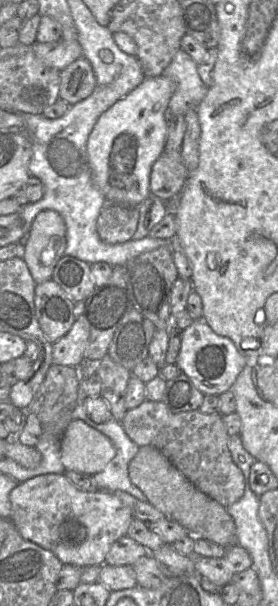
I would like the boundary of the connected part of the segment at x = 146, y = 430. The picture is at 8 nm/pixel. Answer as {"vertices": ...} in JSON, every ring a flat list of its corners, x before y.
{"vertices":[[145,400,138,407,127,410,121,421,128,437,139,447,153,446,158,449,199,491,225,508,241,499,245,484,242,471,232,460,228,448,230,436,219,413,204,414,199,410,173,413,163,401]]}

